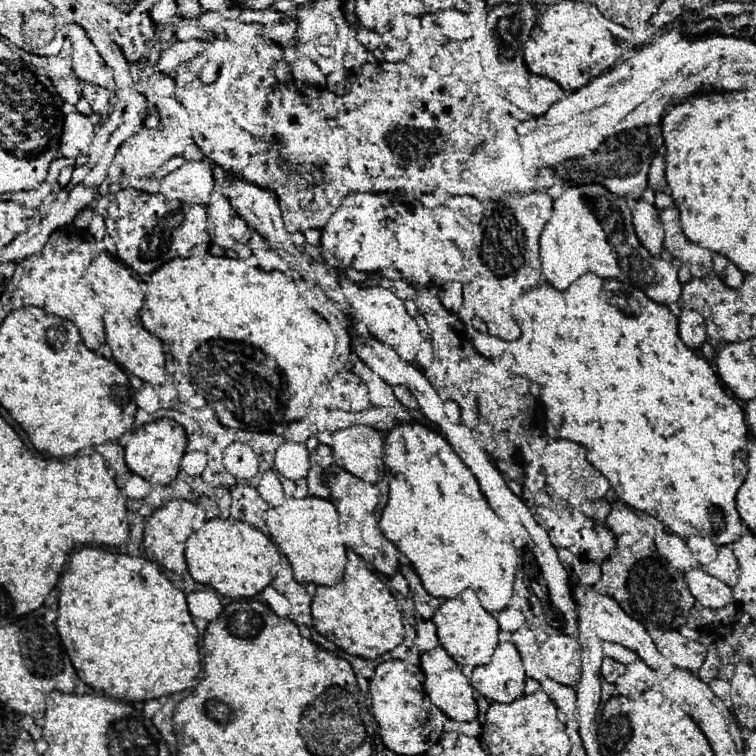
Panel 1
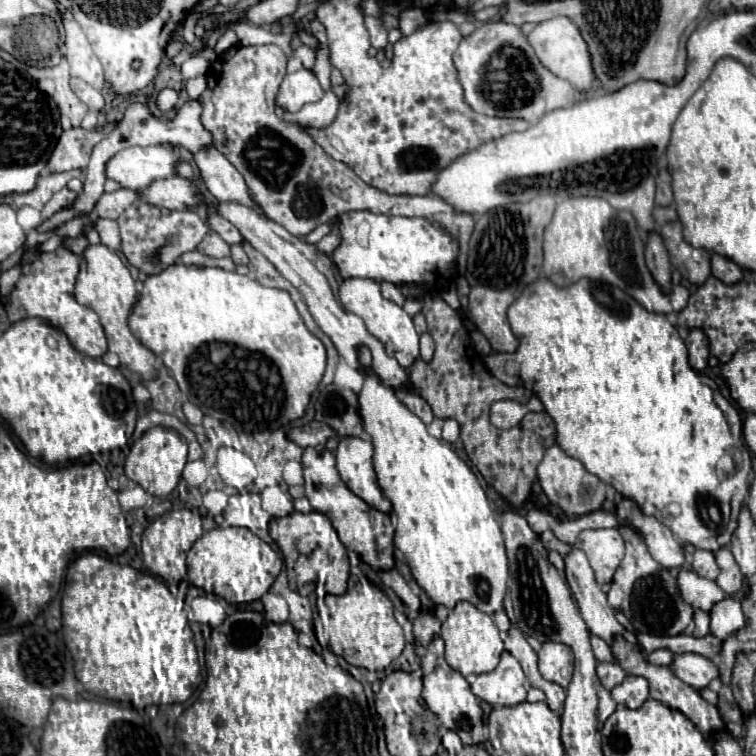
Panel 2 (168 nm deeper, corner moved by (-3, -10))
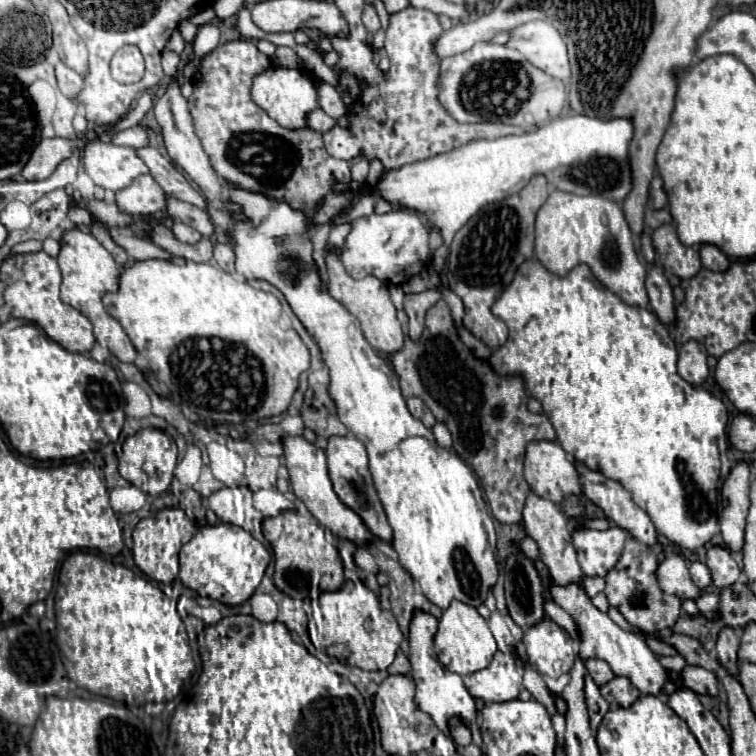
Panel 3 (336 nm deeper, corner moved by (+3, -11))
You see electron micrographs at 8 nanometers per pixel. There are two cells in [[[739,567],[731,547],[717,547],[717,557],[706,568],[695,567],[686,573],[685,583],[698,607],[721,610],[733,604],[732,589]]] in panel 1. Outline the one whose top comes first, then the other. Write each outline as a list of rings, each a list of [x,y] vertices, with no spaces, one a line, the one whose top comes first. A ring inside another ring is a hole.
[[[729,546],[717,547],[717,557],[703,569],[706,574],[712,576],[715,580],[719,580],[730,589],[736,585],[739,567]]]
[[[696,566],[686,573],[685,583],[698,607],[716,611],[733,604],[732,589],[706,574],[700,567]]]

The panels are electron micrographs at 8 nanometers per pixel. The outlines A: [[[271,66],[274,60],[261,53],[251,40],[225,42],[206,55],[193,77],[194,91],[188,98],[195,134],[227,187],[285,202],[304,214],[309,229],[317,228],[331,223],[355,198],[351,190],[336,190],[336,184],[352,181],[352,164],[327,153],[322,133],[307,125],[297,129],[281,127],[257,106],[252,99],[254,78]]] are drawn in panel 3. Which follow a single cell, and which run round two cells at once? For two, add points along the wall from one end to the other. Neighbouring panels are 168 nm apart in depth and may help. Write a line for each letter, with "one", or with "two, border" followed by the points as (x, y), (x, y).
A: one

